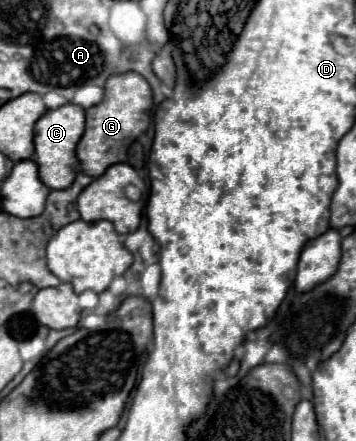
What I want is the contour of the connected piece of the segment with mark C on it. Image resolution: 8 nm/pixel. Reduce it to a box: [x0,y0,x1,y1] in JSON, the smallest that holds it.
[34,104,84,190]

